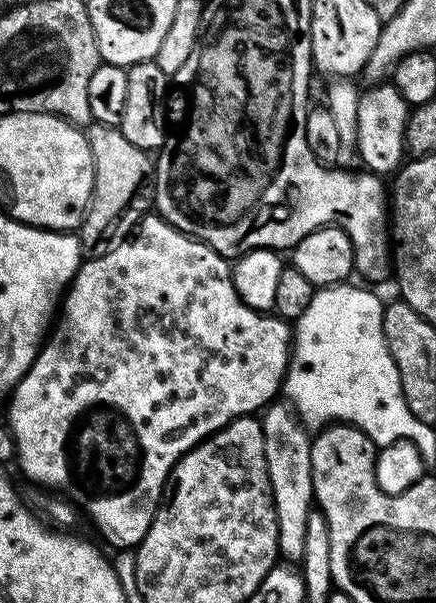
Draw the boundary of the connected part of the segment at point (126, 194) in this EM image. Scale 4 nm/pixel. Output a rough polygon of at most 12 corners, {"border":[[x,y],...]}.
{"border":[[91,124],[95,187],[77,237],[95,252],[153,158],[114,126]]}

